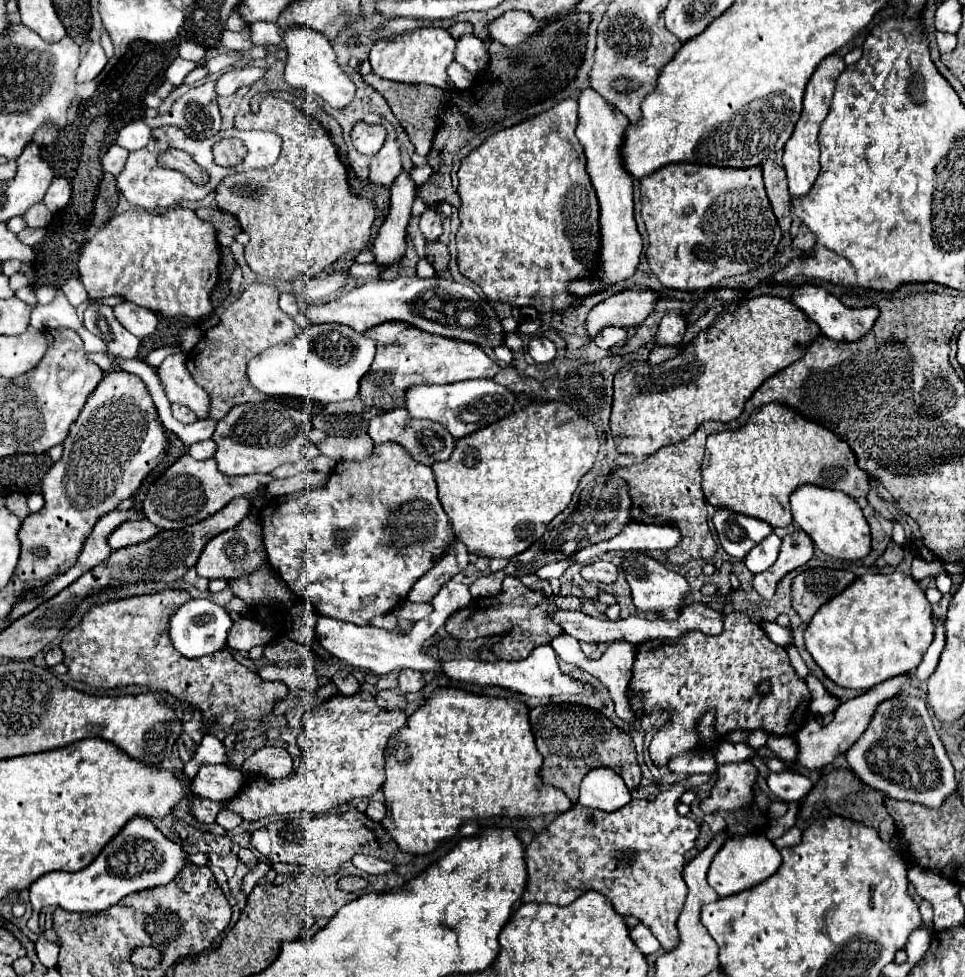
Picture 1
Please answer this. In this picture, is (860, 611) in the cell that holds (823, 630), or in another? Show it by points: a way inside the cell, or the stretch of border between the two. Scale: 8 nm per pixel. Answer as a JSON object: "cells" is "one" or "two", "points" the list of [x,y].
{"cells":"one","points":[[847,628]]}

